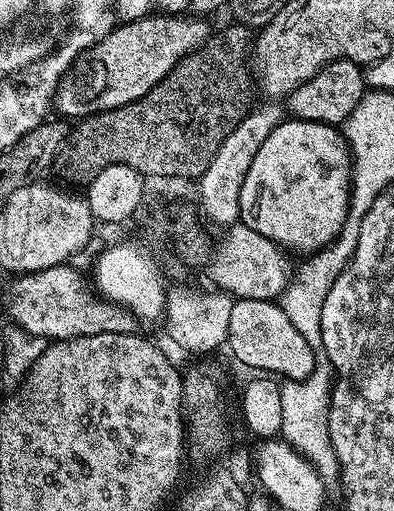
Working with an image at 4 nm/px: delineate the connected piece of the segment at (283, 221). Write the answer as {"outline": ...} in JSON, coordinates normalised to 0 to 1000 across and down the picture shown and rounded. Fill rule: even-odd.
{"outline":[[[723,231],[688,254],[645,317],[627,333],[614,364],[622,366],[622,399],[632,432],[619,436],[637,450],[662,446],[668,466],[711,477],[716,487],[746,485],[754,493],[792,497],[835,483],[865,454],[886,411],[886,364],[891,307],[868,260],[843,243],[779,239],[751,231]]]}

